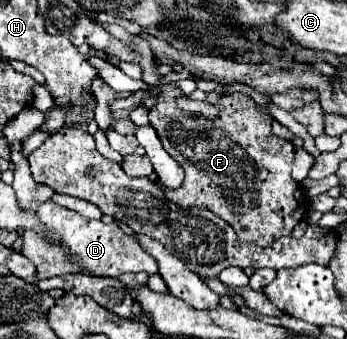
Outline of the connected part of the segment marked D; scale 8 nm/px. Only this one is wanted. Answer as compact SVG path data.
M47 200L45 204L39 206L37 216L41 224L59 236L59 244L53 244L47 240L43 232L25 232L23 234L23 250L21 254L31 260L37 268L35 276L39 280L47 280L53 276L61 274L91 274L91 276L121 276L121 274L137 274L137 272L147 272L157 274L159 266L153 256L149 256L139 242L135 242L131 236L123 234L123 230L117 224L103 224L101 220L87 220L79 216L73 210L67 210L63 206L57 206L55 202Z

